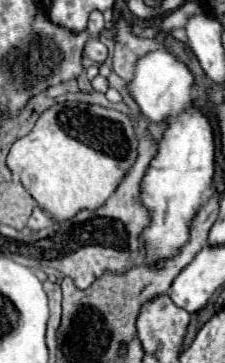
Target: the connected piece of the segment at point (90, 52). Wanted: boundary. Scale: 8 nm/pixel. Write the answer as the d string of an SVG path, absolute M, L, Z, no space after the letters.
M89 39L85 45L85 55L95 63L103 63L107 59L107 53L107 45L103 45L99 39Z

